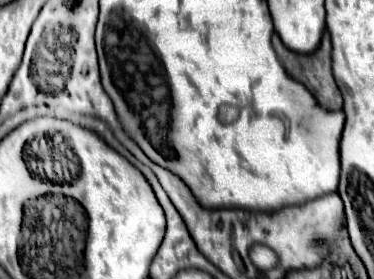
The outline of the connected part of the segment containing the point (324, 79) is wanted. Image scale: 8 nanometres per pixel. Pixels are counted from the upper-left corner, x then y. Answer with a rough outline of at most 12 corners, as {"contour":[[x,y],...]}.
{"contour":[[279,35],[273,47],[285,69],[327,109],[341,109],[343,97],[331,69],[331,53],[289,51]]}

